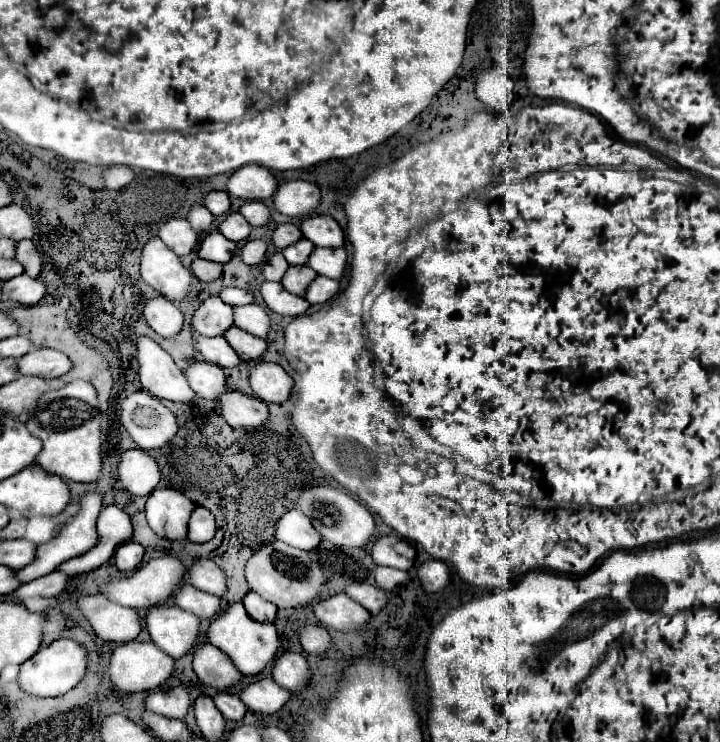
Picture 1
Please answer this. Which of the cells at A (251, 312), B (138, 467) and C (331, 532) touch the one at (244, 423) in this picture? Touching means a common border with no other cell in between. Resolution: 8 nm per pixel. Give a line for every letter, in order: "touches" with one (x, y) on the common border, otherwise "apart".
A: apart
B: apart
C: apart

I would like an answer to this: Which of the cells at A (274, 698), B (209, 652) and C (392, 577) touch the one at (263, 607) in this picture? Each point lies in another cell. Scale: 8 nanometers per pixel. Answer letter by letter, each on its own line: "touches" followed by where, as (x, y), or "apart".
A: apart
B: apart
C: apart

